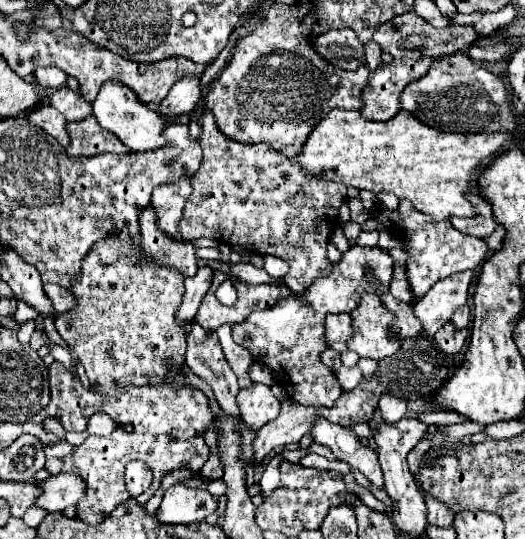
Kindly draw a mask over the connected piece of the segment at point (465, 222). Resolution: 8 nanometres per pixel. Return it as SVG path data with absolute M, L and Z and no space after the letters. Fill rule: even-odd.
M465 193L467 199L471 201L471 205L475 207L475 215L473 217L449 217L449 221L461 231L461 233L469 233L469 235L475 235L475 237L485 237L489 233L495 231L497 223L493 219L493 213L491 213L491 205L479 197L477 193Z

